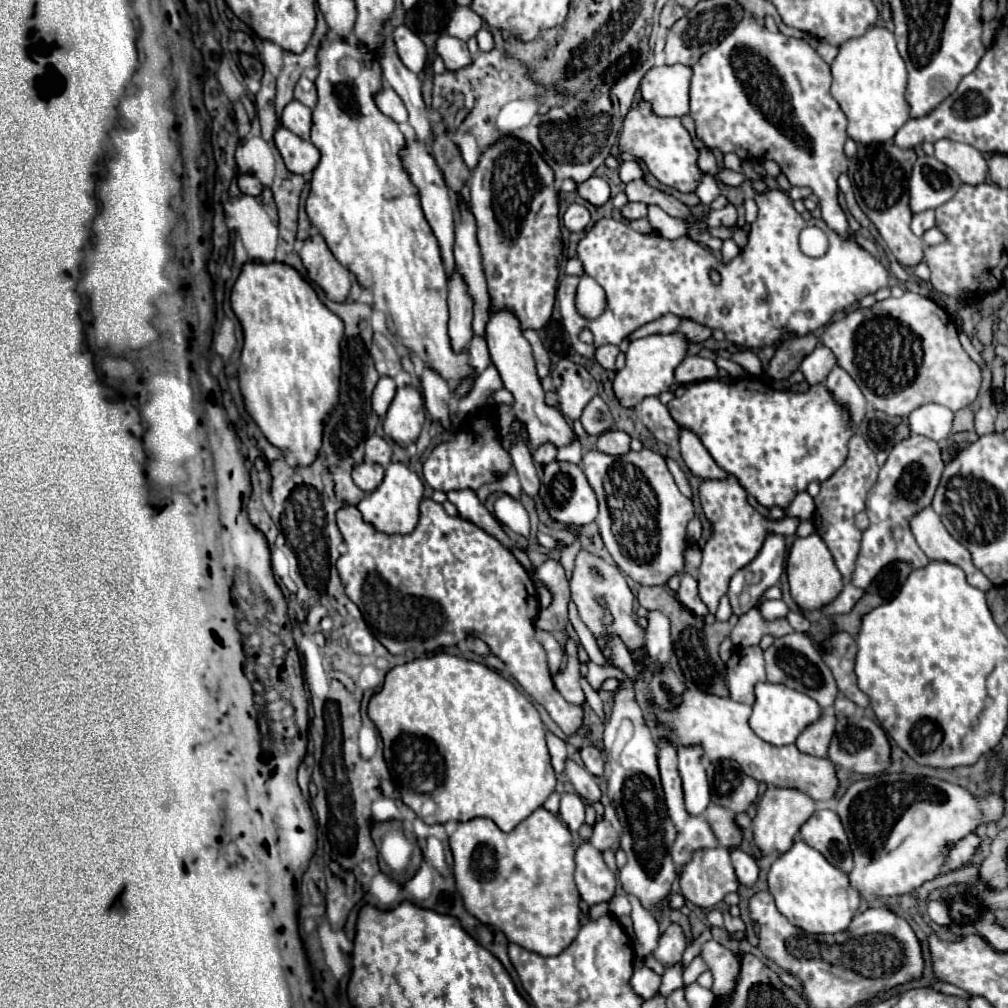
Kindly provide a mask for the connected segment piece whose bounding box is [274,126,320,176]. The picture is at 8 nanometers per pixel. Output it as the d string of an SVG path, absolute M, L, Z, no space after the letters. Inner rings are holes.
M280 126L274 134L274 142L284 158L284 164L286 168L292 172L292 174L310 174L318 160L320 160L320 152L316 150L316 146L308 140L302 140L298 138L296 134L292 134L288 128Z

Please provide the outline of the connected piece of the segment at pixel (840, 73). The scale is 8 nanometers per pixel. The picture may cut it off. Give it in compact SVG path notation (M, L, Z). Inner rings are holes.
M872 26L866 34L850 38L838 46L838 56L832 66L830 94L840 104L848 118L848 136L858 144L888 142L894 138L898 128L908 122L906 92L906 66L896 50L894 34L886 28Z

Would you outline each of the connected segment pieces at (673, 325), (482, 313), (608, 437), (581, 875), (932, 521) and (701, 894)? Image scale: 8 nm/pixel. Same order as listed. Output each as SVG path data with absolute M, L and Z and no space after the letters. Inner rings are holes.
M664 314L662 318L638 328L636 332L632 332L628 338L636 340L636 338L644 338L644 336L652 336L652 334L670 334L676 332L680 326L680 318L676 314Z
M460 202L460 218L456 222L454 258L456 270L458 274L462 274L462 282L466 282L466 292L474 302L472 330L476 336L486 338L486 324L490 318L490 296L486 290L486 276L482 270L482 258L476 240L476 222L472 212L466 210L464 202Z
M610 430L598 436L598 444L596 444L598 452L610 454L610 456L622 456L630 452L630 436L622 430Z
M584 842L576 850L576 886L582 900L590 906L608 902L614 896L616 878L602 860L602 852Z
M932 506L918 510L918 514L910 518L910 530L918 546L930 560L944 560L960 566L966 572L968 584L980 588L982 592L988 592L992 588L992 582L972 564L970 552L942 526L942 520L938 518L938 514L934 514Z
M722 846L712 850L698 850L694 858L682 868L682 874L680 874L680 892L684 894L686 900L690 900L700 908L714 908L718 902L724 900L726 894L738 892L738 888L740 888L740 882L738 882L738 876L734 874L730 854Z

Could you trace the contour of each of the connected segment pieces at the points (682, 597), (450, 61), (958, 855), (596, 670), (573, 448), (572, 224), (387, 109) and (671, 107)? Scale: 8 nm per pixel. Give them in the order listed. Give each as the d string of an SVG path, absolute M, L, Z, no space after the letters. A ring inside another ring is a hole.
M684 574L682 580L680 580L680 590L676 592L678 600L690 610L694 612L696 616L706 616L708 614L708 608L706 604L698 598L698 582L692 574Z
M444 34L442 38L436 40L436 56L440 56L444 60L446 70L460 70L464 66L470 64L470 52L466 48L466 42L452 38L448 34Z
M976 832L966 834L966 838L954 842L954 846L950 846L950 852L944 856L944 870L954 870L960 868L968 862L972 862L972 858L976 856L976 852L982 848L986 838L978 836Z
M590 660L586 662L586 666L588 666L588 682L590 682L590 686L592 686L596 692L600 692L602 682L604 682L606 678L612 678L612 676L616 676L616 678L620 678L620 680L626 678L618 668L612 668L612 666L596 666L596 664L590 662Z
M572 442L570 446L558 448L558 454L554 458L556 462L572 462L572 464L580 464L582 462L582 450L580 450L580 442Z
M570 204L564 214L564 226L570 232L584 232L590 222L590 212L582 204Z
M384 84L382 94L376 96L376 104L378 104L378 108L380 108L386 116L390 116L394 122L400 124L400 122L406 122L406 120L408 120L406 106L402 106L402 100L398 98L398 94L394 94L394 90L392 90L388 84Z
M656 66L646 72L640 86L640 96L652 104L652 110L658 116L684 116L690 112L690 66Z

